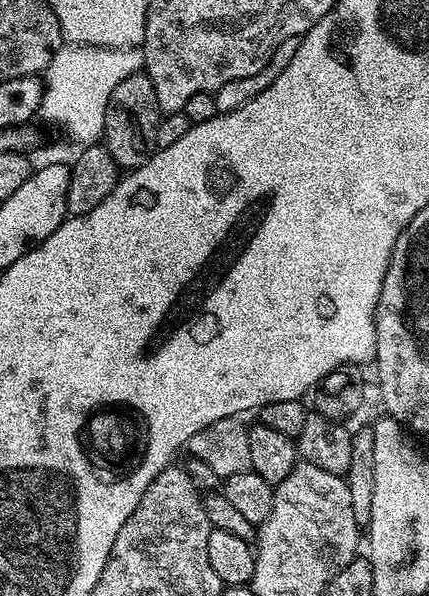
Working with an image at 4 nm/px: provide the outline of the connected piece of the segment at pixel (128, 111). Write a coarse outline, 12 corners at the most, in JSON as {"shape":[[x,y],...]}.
{"shape":[[147,73],[112,91],[103,141],[122,170],[157,149],[162,113]]}

